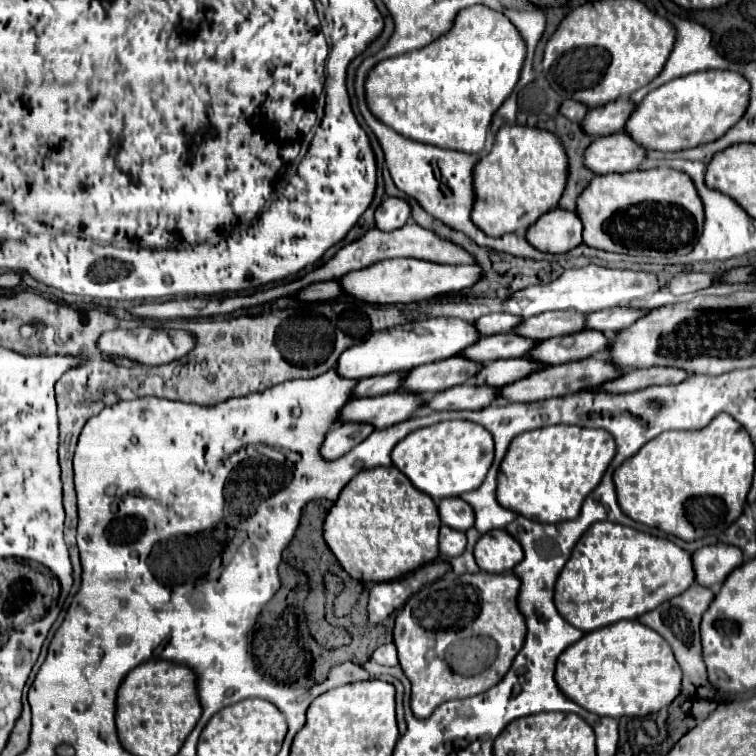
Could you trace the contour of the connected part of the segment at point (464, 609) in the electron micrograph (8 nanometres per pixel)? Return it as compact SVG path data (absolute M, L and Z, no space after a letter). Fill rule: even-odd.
M478 571L442 577L406 601L396 615L394 643L400 667L412 683L412 711L418 719L428 719L446 701L480 695L502 681L526 639L526 619L518 609L518 593L520 579L516 573L492 575ZM470 635L490 635L498 643L498 661L490 665L490 671L482 671L472 679L454 675L446 667L446 659L442 659L452 641Z

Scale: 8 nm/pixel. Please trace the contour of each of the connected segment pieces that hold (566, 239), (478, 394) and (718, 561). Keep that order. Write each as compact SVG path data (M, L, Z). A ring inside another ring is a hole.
M558 207L542 217L544 219L538 219L526 233L526 239L530 239L534 247L548 253L568 253L582 245L582 221L574 211Z
M472 381L434 395L430 401L426 401L426 405L430 409L482 409L498 401L498 397L500 387L476 385Z
M716 543L702 547L692 553L694 559L694 573L696 573L696 583L704 587L712 585L722 585L726 575L734 571L734 567L742 565L742 551L734 545L726 543Z

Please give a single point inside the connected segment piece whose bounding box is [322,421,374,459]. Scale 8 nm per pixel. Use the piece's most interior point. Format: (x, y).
(343, 437)

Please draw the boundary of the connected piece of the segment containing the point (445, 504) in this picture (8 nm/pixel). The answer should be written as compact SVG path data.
M460 497L442 499L438 511L442 523L450 527L458 527L458 531L468 531L474 525L474 509Z

